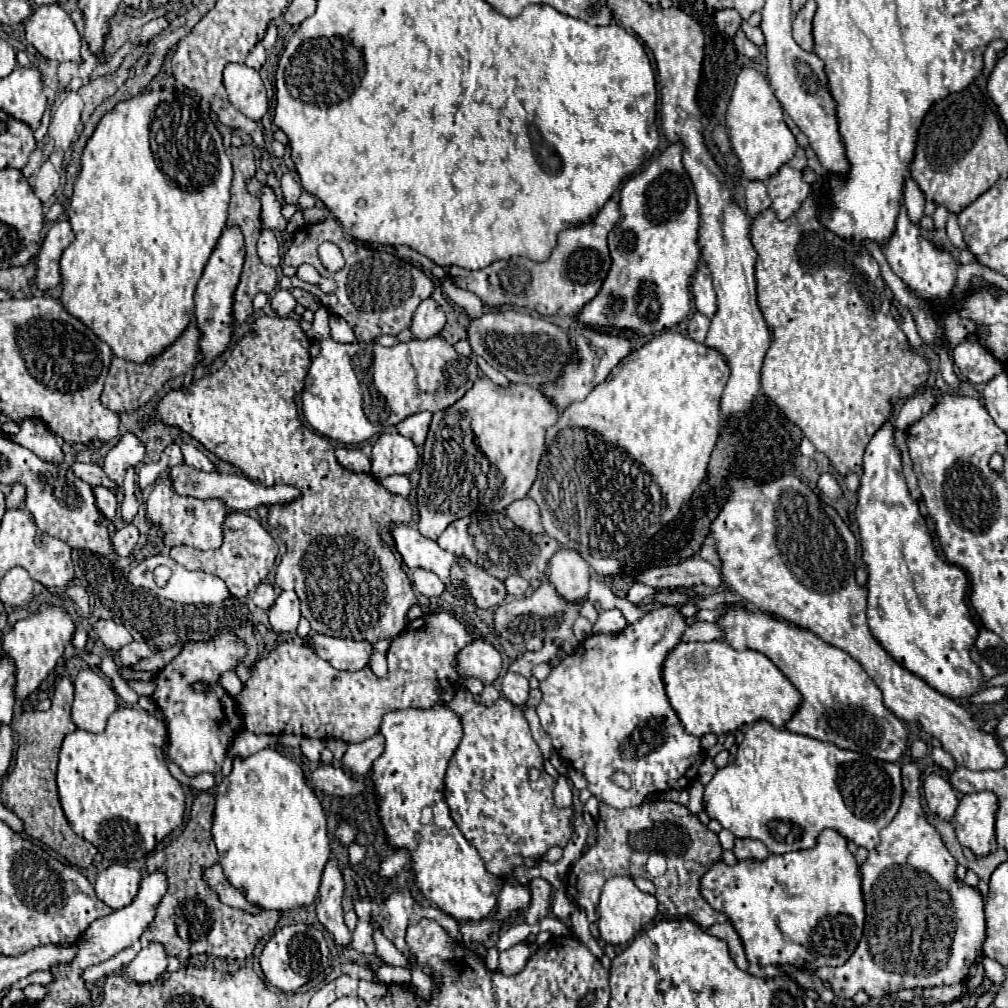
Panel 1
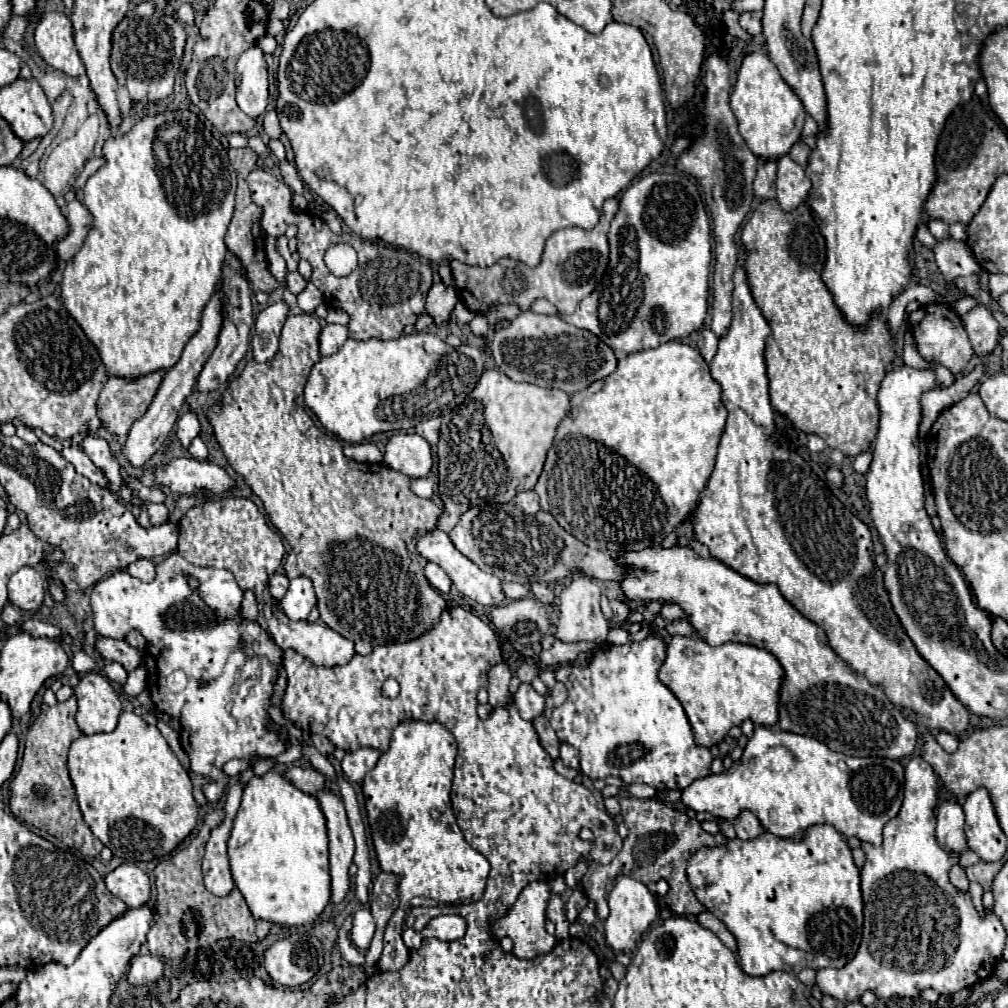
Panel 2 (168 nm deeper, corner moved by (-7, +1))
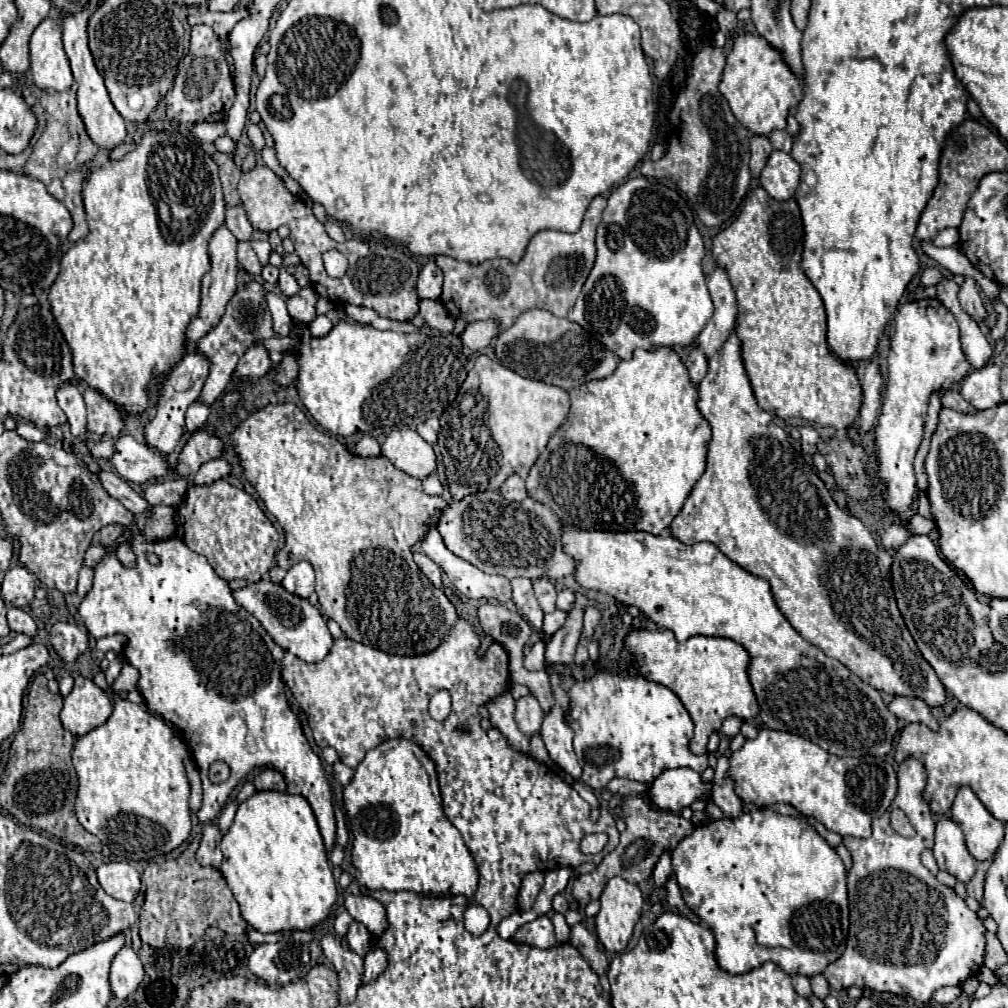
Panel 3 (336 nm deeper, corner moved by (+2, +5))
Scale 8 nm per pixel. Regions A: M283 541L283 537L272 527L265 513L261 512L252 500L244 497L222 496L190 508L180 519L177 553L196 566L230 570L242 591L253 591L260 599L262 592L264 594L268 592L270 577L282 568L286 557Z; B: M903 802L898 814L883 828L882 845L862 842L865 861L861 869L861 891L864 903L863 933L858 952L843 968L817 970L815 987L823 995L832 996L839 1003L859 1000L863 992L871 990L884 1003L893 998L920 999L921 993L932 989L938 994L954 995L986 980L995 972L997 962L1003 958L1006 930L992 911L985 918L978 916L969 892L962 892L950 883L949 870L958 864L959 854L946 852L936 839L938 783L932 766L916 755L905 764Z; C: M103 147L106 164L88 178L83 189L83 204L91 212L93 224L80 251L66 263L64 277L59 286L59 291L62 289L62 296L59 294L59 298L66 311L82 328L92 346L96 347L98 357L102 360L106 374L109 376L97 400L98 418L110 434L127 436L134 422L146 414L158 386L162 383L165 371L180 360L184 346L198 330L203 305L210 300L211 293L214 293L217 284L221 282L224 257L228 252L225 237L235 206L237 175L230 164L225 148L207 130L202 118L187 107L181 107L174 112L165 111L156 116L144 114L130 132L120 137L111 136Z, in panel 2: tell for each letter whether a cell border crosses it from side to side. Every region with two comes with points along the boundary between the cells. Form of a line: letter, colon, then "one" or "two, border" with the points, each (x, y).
A: one
B: one
C: two, border (165, 370), (157, 369), (136, 379), (109, 377)

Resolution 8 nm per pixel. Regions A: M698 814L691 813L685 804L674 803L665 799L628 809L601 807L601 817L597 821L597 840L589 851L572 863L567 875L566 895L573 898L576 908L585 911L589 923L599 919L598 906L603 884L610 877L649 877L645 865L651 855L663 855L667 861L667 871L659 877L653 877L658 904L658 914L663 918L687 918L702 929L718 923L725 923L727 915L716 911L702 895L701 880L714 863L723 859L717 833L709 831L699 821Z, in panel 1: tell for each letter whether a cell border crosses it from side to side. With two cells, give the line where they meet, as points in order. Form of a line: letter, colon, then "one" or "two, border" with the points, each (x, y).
A: one

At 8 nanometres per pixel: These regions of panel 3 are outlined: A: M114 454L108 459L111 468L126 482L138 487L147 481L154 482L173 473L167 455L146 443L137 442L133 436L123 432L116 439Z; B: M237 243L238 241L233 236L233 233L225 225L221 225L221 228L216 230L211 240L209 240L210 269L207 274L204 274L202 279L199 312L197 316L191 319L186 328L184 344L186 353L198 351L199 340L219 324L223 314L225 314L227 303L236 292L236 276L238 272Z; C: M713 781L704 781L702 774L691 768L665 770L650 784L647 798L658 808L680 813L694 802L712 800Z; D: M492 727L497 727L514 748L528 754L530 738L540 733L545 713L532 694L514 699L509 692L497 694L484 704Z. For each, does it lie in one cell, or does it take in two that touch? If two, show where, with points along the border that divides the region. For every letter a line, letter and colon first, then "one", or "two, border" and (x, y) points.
A: one
B: one
C: one
D: two, border (516, 699), (513, 716), (516, 725), (529, 738)

